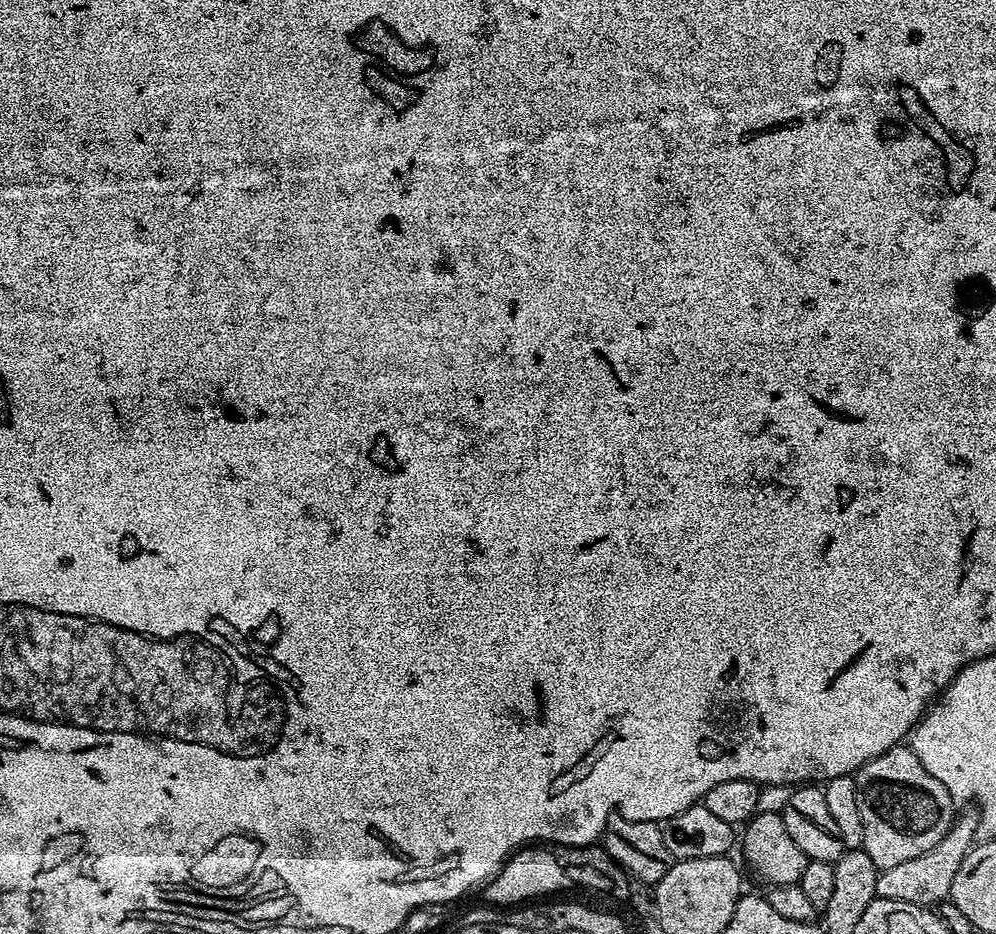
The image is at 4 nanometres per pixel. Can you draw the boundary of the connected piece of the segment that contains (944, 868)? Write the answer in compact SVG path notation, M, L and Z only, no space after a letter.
M968 806L964 813L953 819L950 830L926 854L918 854L918 858L910 858L910 862L901 862L899 866L879 869L876 878L876 894L879 899L894 902L910 902L919 908L932 908L947 901L950 897L950 886L954 886L954 874L958 874L958 866L962 866L962 858L977 841L978 812L975 807Z

